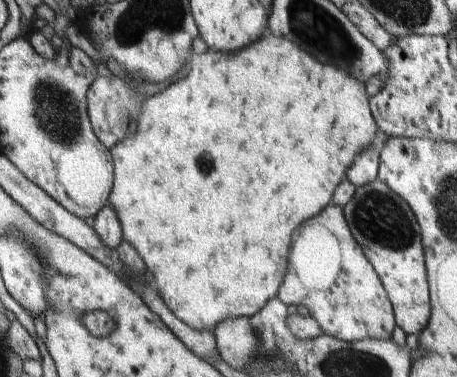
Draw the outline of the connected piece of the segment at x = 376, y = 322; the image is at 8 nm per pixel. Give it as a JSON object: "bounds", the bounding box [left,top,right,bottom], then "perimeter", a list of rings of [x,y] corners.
{"bounds":[278,205,397,341],"perimeter":[[[329,205],[295,233],[290,268],[278,295],[281,301],[287,306],[305,306],[326,335],[341,341],[366,338],[393,341],[393,333],[397,333],[396,313],[381,286],[379,275],[352,237],[342,207]]]}

